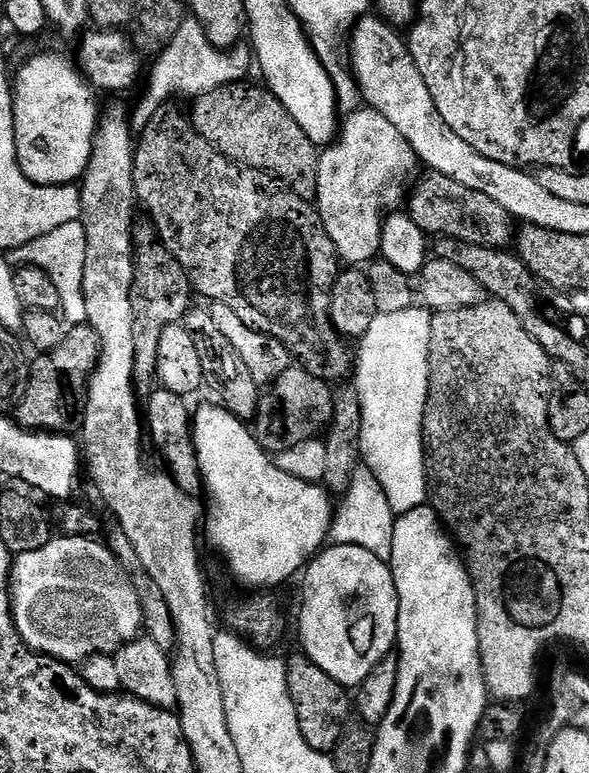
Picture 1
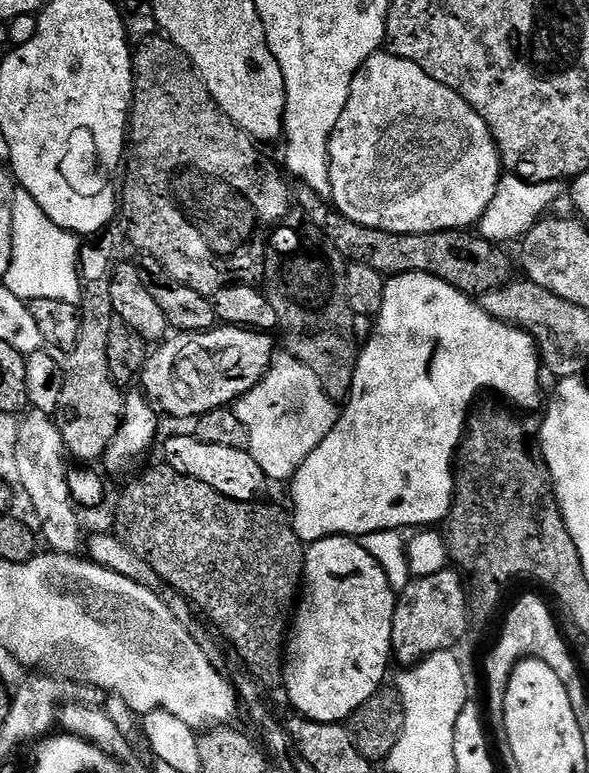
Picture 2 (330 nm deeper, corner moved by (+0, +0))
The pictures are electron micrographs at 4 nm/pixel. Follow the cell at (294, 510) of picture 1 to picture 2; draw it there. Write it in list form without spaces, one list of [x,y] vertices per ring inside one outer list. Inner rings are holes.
[[[402,274],[393,276],[384,285],[384,301],[382,310],[374,318],[374,331],[369,340],[363,341],[356,358],[356,369],[352,379],[352,392],[343,405],[342,411],[336,417],[334,430],[326,434],[326,438],[302,462],[295,476],[290,481],[292,487],[292,508],[290,515],[292,525],[298,538],[305,542],[324,540],[327,536],[350,536],[359,538],[367,532],[378,530],[423,530],[429,526],[439,525],[447,520],[448,511],[452,508],[452,496],[456,492],[456,477],[454,475],[454,461],[456,449],[460,447],[460,440],[464,437],[464,430],[470,413],[477,403],[479,392],[497,392],[509,400],[509,405],[520,408],[536,408],[540,404],[540,376],[542,377],[542,361],[536,350],[536,341],[522,329],[510,326],[490,314],[486,314],[473,297],[460,292],[454,286],[442,282],[426,274]]]

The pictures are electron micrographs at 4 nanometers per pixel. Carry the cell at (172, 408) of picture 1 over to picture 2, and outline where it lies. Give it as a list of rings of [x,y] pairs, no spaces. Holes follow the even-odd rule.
[[[195,434],[170,437],[164,444],[162,460],[178,474],[198,478],[198,482],[206,482],[206,486],[231,500],[255,501],[263,497],[260,495],[264,492],[264,484],[269,483],[268,475],[262,466],[258,466],[251,452],[234,450],[234,446],[210,446],[210,442],[202,442]]]

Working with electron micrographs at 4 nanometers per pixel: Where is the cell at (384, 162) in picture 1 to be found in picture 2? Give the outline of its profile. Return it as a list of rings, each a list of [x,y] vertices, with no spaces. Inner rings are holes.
[[[387,50],[375,52],[360,67],[358,74],[354,74],[354,82],[350,86],[350,98],[346,102],[346,110],[342,110],[342,118],[338,118],[338,126],[334,126],[328,153],[330,154],[331,207],[346,218],[350,218],[350,222],[358,222],[362,226],[370,226],[394,234],[450,232],[468,230],[479,225],[486,206],[490,206],[490,202],[498,190],[502,175],[500,151],[497,150],[494,138],[490,134],[486,122],[482,122],[480,115],[453,88],[442,86],[442,82],[434,82],[434,78],[430,78],[430,74],[426,74],[426,70],[422,70],[422,66],[418,66],[406,58],[398,58]]]

